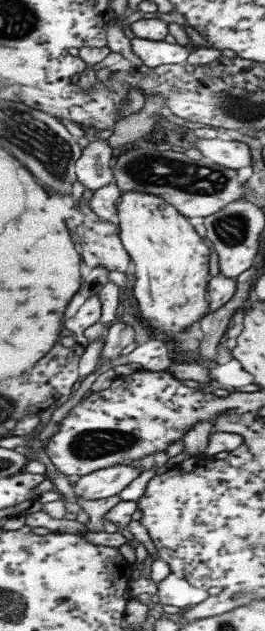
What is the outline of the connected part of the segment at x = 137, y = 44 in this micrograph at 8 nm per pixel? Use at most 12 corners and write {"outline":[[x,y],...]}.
{"outline":[[134,37],[133,54],[149,68],[184,65],[179,44]]}

